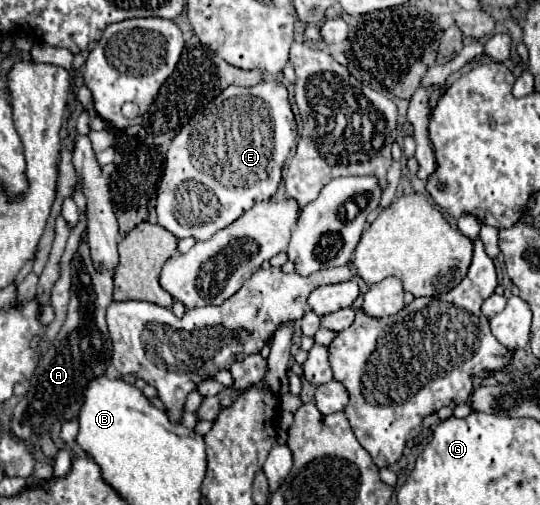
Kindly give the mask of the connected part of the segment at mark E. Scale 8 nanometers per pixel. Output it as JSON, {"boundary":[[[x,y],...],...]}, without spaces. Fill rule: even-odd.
{"boundary":[[[271,80],[259,82],[253,88],[229,86],[211,104],[207,104],[187,126],[179,130],[167,152],[167,168],[157,190],[157,222],[169,230],[177,240],[193,236],[195,240],[209,240],[221,228],[233,224],[255,202],[269,200],[279,182],[281,170],[289,156],[291,144],[297,138],[297,124],[291,112],[285,84]]]}

